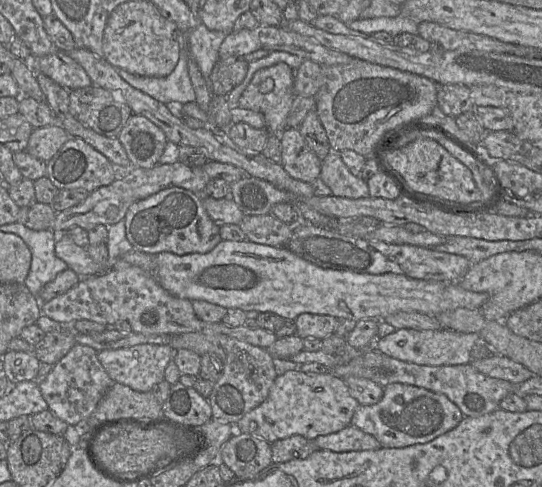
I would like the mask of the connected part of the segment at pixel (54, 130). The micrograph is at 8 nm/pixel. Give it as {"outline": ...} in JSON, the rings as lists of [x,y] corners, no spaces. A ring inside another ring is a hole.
{"outline":[[[59,124],[34,128],[26,151],[33,157],[48,162],[70,138]]]}

